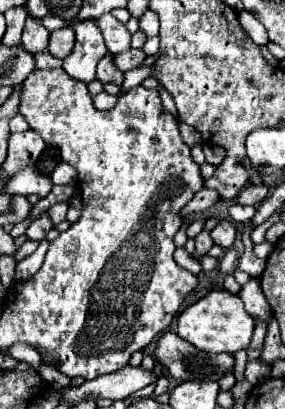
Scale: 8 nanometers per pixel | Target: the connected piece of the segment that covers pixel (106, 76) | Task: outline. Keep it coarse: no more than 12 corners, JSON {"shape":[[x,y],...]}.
{"shape":[[112,53],[100,59],[96,77],[102,83],[122,85],[124,73],[114,65]]}

